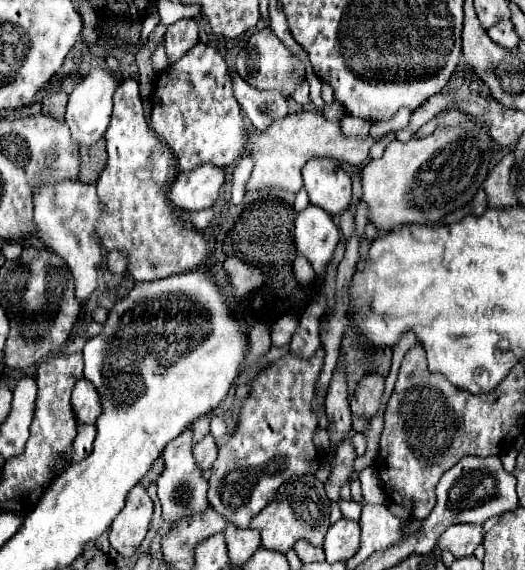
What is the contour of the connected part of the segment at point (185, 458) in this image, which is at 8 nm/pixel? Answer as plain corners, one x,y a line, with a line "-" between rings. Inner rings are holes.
188,427
174,441
170,441
166,445
166,449
162,451
164,471
156,479
156,487
158,487
158,499
162,503
162,517
172,527
178,521
182,521
184,517
190,517
190,515
196,515
196,513
204,513
208,509
208,505
210,505
208,497
206,497
208,481
202,477
202,469
194,461
192,445
194,445
192,443
192,429

